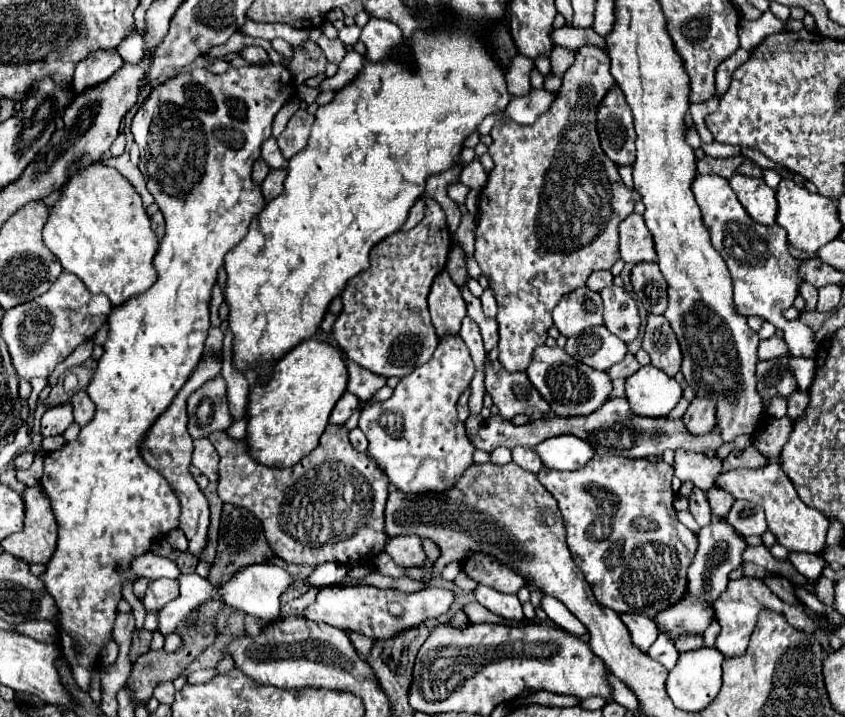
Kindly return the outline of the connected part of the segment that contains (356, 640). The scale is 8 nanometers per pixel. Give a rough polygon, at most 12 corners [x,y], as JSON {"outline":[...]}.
{"outline":[[358,632],[348,634],[352,646],[362,656],[368,654],[372,640]]}

